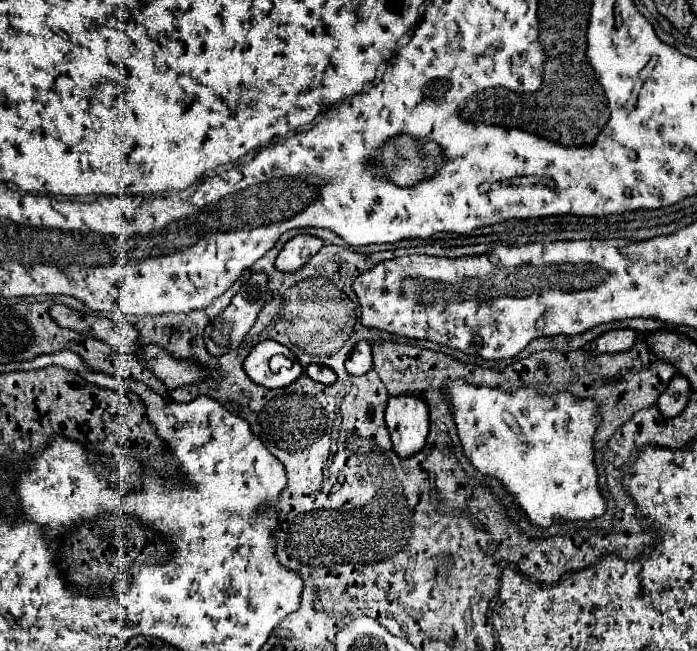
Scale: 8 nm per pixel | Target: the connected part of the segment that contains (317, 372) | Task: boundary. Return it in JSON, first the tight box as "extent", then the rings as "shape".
{"extent":[306,364,336,386],"shape":[[[312,364],[312,366],[306,368],[306,374],[308,374],[312,380],[316,380],[316,382],[320,382],[320,384],[324,384],[324,386],[332,386],[332,384],[336,382],[336,374],[334,374],[328,366]]]}

